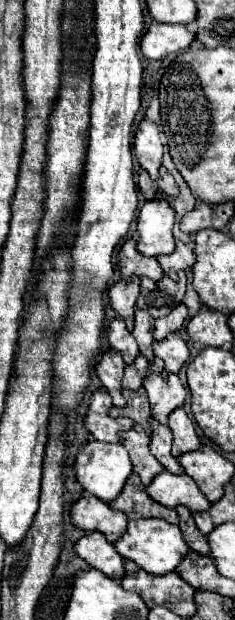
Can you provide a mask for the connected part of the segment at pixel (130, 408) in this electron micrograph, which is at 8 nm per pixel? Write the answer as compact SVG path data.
M139 388L139 390L123 390L123 396L125 396L127 404L123 408L111 408L109 416L113 416L113 418L127 416L133 422L137 422L139 426L143 426L143 430L147 434L151 434L151 426L149 426L151 406L149 406L149 400L147 400L147 392L143 388Z

